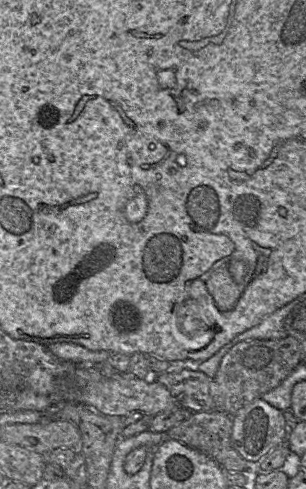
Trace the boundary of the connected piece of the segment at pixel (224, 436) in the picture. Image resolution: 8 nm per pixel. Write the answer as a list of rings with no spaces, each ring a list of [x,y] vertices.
[[[202,411],[193,413],[189,419],[184,420],[178,425],[172,427],[170,430],[167,431],[167,435],[169,436],[170,439],[174,439],[212,458],[218,463],[218,465],[223,469],[223,471],[242,472],[245,469],[250,468],[252,463],[257,462],[246,461],[234,449],[231,442],[232,426],[233,426],[233,418],[230,415],[218,411],[205,411],[205,412]]]

